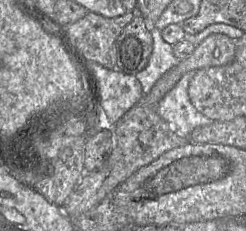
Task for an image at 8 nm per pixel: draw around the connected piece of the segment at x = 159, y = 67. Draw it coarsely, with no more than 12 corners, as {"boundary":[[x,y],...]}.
{"boundary":[[159,29],[151,30],[152,54],[135,74],[143,95],[180,62]]}

